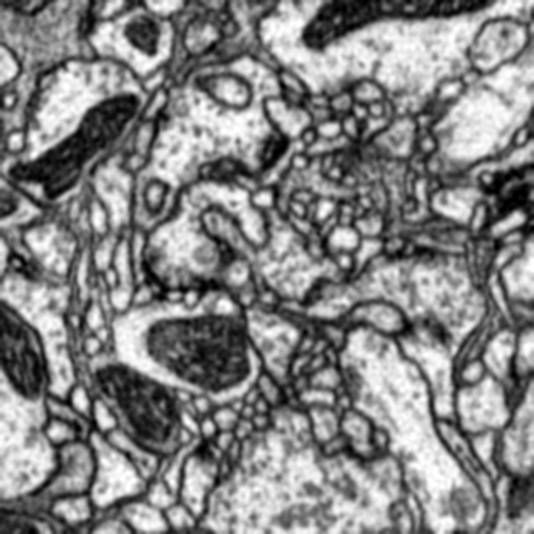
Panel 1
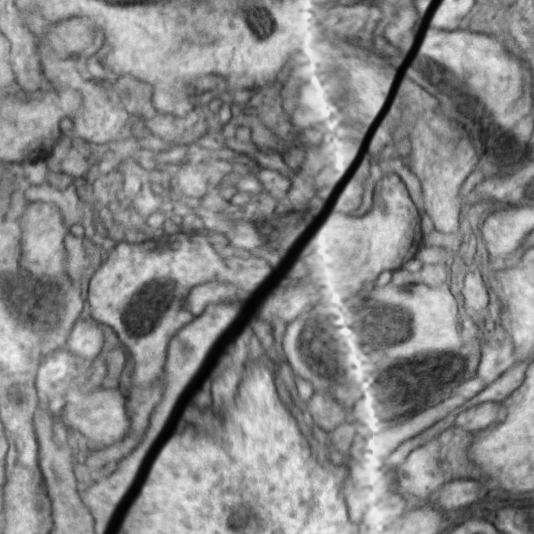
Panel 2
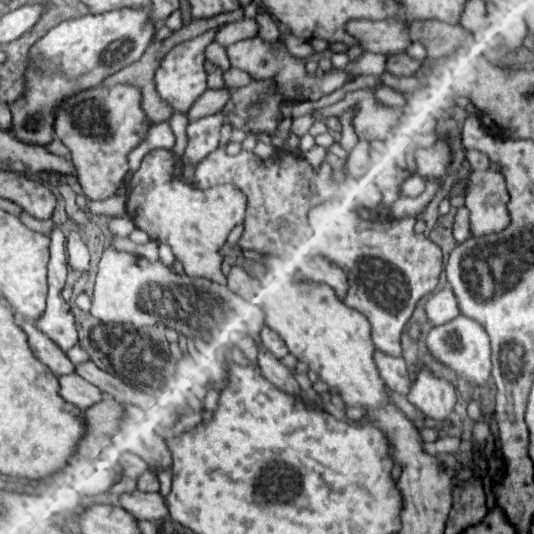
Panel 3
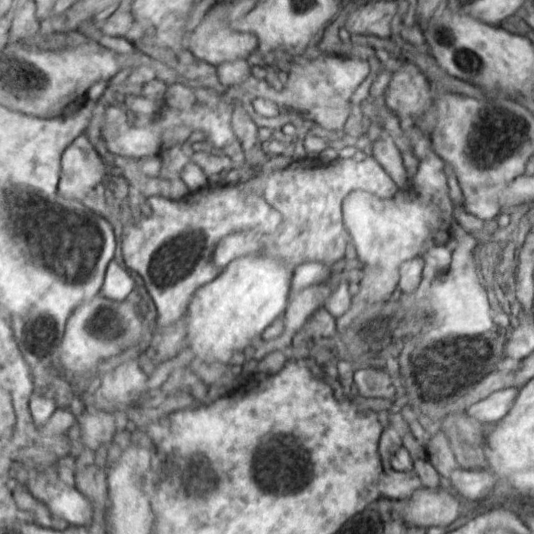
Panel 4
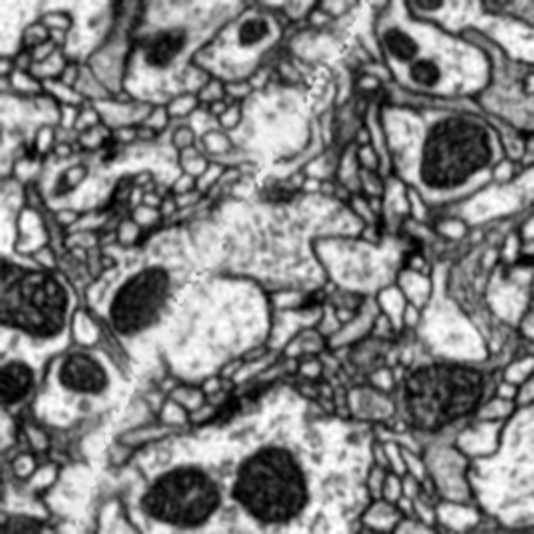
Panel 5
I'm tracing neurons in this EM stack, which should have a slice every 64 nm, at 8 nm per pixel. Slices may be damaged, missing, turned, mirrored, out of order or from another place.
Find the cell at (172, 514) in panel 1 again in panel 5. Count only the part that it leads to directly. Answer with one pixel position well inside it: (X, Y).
(393, 488)

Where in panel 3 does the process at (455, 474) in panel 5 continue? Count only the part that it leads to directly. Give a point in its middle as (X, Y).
(98, 422)

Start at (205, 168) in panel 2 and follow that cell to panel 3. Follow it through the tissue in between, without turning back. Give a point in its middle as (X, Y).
(373, 122)

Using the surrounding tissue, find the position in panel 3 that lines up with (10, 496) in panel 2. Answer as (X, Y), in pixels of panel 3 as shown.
(526, 472)

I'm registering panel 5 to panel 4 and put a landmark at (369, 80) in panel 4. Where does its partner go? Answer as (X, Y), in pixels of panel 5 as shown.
(328, 96)

